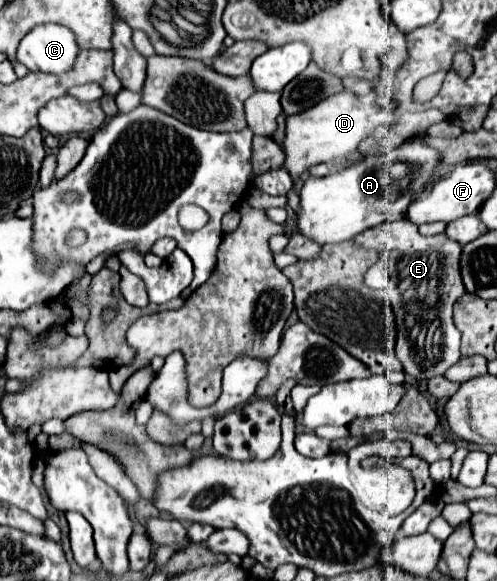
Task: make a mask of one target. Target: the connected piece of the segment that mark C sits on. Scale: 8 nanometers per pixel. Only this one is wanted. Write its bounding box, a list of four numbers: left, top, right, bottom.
[17,25,79,73]

